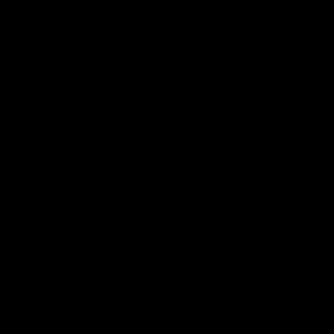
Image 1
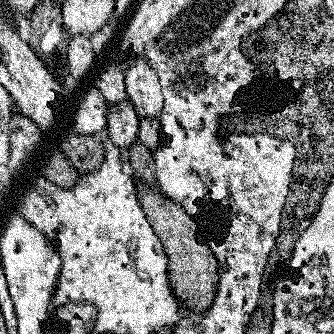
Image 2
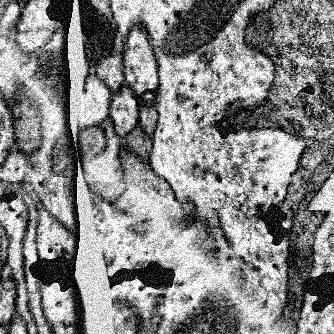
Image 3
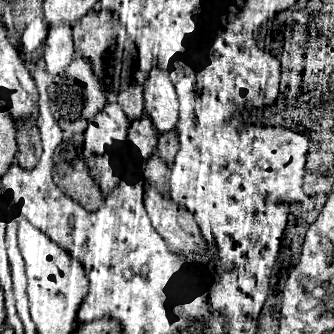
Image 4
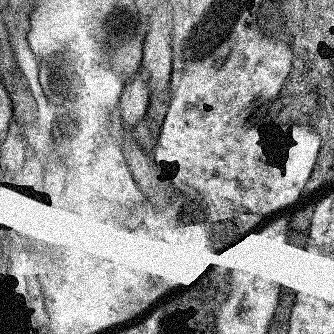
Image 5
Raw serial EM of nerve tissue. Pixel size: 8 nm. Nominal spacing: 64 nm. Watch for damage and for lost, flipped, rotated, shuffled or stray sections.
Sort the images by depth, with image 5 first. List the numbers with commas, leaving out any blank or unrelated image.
5, 3, 4, 2

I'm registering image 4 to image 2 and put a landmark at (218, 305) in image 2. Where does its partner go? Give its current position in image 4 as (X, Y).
(229, 299)

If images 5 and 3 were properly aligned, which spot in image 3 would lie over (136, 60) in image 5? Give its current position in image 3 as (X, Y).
(118, 62)

